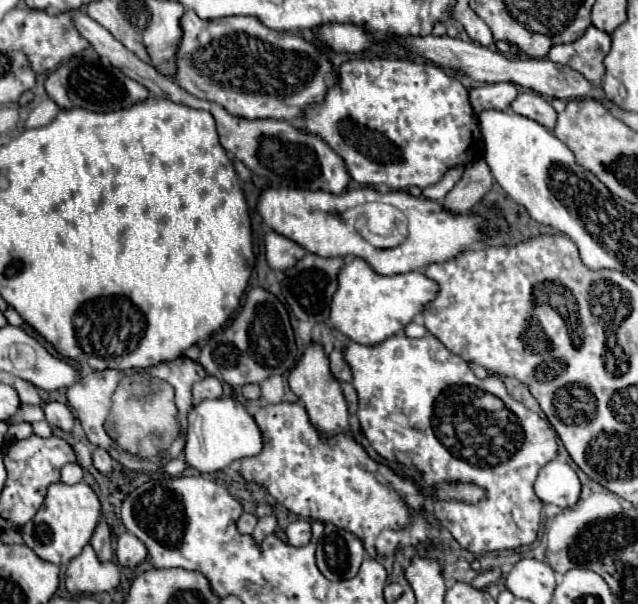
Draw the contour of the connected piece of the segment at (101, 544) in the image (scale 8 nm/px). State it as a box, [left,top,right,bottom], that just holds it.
[90,520,112,562]

